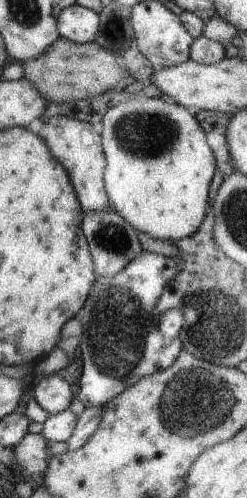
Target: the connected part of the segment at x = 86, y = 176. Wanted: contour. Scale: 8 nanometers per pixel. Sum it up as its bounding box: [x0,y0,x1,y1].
[38,115,112,211]

